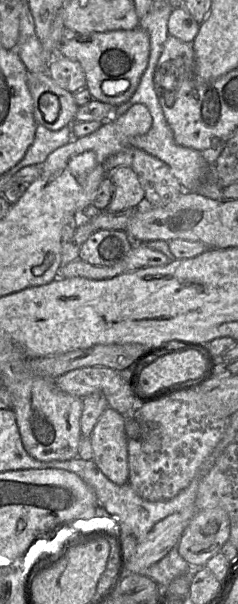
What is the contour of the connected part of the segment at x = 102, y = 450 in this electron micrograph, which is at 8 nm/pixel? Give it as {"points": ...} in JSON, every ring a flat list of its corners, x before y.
{"points":[[107,408,90,436,94,463,117,486,129,480,126,421,123,415]]}

